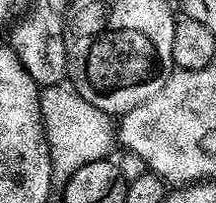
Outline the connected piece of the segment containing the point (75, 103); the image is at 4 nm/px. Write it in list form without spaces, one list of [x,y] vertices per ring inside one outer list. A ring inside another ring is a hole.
[[[71,82],[43,88],[40,93],[40,112],[44,118],[44,136],[52,162],[52,177],[57,184],[66,184],[76,171],[111,156],[112,142],[115,144],[118,139],[113,116],[90,105],[90,101],[77,93]]]

